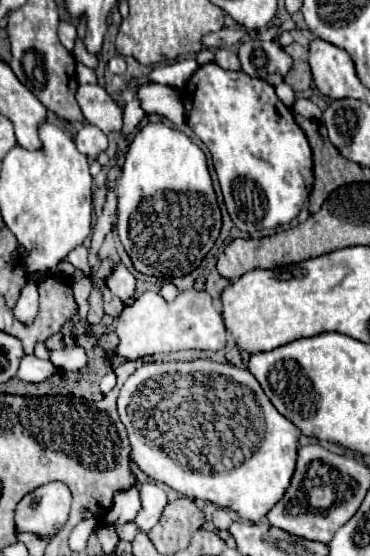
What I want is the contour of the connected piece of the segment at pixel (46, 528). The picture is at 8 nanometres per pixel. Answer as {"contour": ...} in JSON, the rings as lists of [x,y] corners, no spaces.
{"contour":[[[44,484],[20,500],[16,508],[16,530],[50,540],[68,522],[70,506],[72,494],[64,484]]]}

